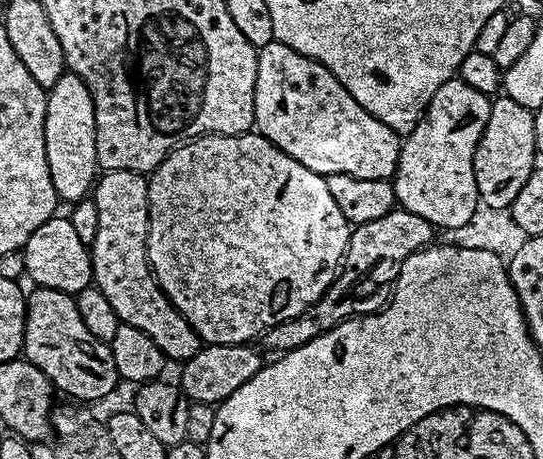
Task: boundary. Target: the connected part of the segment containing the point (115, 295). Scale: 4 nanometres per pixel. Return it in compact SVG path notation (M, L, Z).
M112 169L97 178L92 189L92 200L100 219L96 237L88 246L94 272L93 284L98 286L112 303L119 322L123 325L140 327L156 347L171 362L185 363L202 348L203 342L196 331L175 309L158 285L150 270L146 254L146 236L150 226L148 207L148 181L143 174Z

